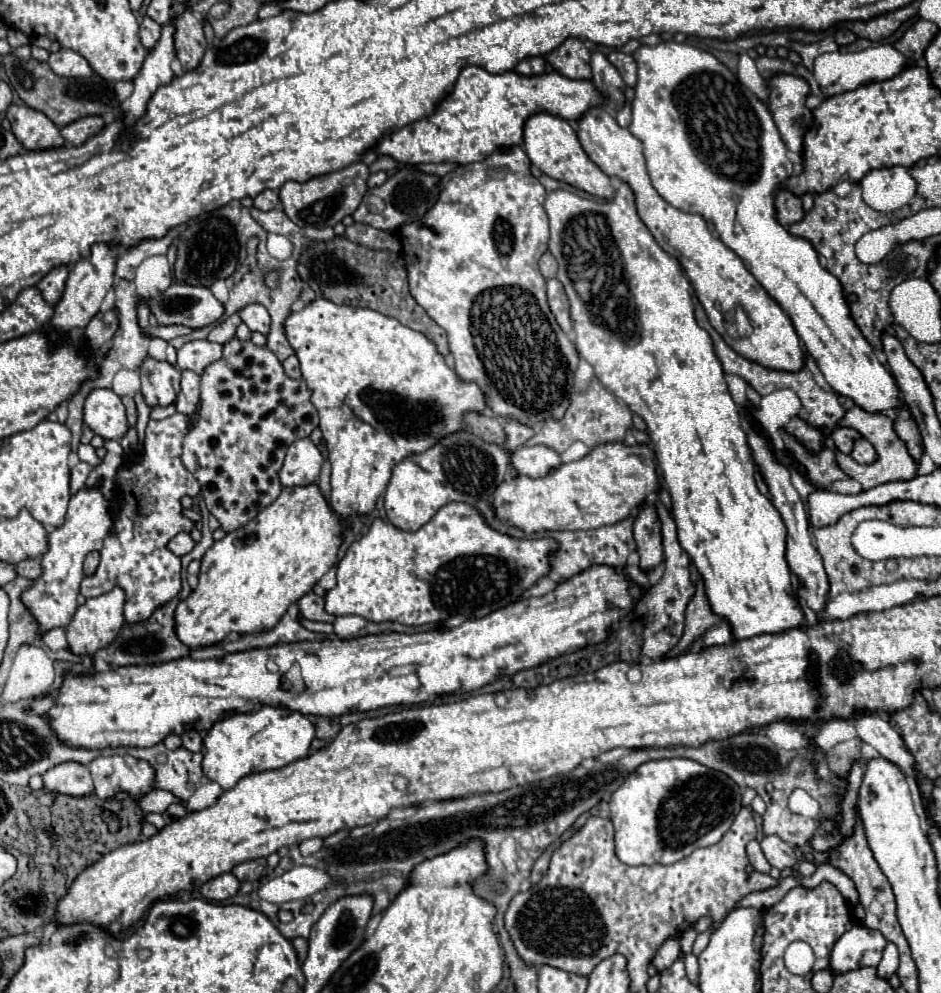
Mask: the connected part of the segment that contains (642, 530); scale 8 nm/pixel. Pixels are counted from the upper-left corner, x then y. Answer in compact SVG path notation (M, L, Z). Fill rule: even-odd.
M644 505L634 521L634 539L638 543L640 569L650 573L662 563L662 533L654 507Z

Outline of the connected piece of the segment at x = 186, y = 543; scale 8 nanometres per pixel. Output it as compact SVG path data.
M178 533L176 537L172 537L170 539L170 543L166 545L174 555L186 555L186 553L190 553L192 551L192 547L194 547L194 541L192 541L192 537L188 535L188 533Z

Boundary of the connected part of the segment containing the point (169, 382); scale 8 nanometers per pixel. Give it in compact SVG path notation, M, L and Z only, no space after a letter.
M148 357L138 369L142 379L142 395L150 407L168 407L180 393L180 371L170 363Z

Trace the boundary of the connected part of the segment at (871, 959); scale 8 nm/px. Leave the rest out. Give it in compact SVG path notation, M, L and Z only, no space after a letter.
M854 925L846 931L830 951L830 971L834 975L862 967L876 967L882 959L886 939L880 931L864 925Z

